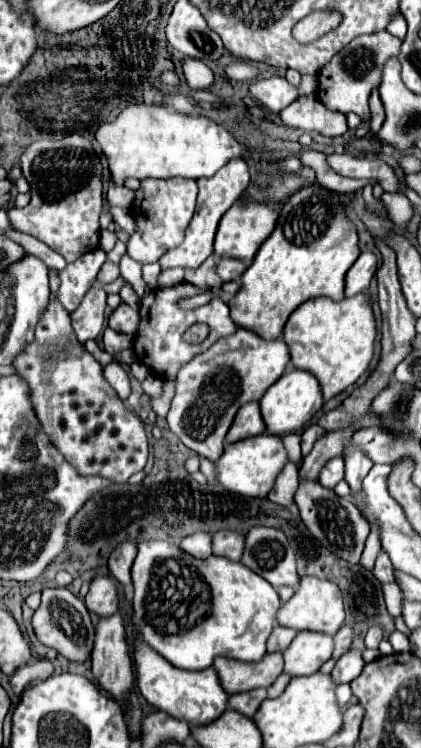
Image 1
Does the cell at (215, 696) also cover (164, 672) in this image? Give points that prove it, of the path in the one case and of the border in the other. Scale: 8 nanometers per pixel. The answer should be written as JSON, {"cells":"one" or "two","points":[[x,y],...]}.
{"cells":"one","points":[[204,695]]}

